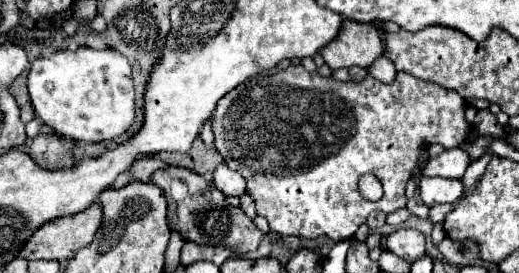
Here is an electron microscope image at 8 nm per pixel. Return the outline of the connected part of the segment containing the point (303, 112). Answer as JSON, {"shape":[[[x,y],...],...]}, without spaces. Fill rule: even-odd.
{"shape":[[[290,65],[288,69],[284,71],[278,71],[274,75],[258,75],[258,77],[252,77],[248,79],[246,83],[238,85],[236,89],[232,89],[230,93],[226,93],[220,101],[218,101],[218,107],[214,111],[214,145],[218,149],[218,153],[222,155],[224,163],[230,167],[230,169],[236,169],[238,173],[244,175],[244,179],[248,181],[248,193],[252,195],[254,203],[256,203],[256,211],[258,215],[266,217],[268,223],[270,223],[270,231],[272,233],[278,233],[278,235],[296,235],[296,237],[306,237],[306,239],[316,239],[320,235],[328,235],[330,239],[334,241],[346,241],[350,237],[354,237],[356,229],[366,223],[366,217],[380,209],[384,211],[386,215],[400,209],[400,207],[406,207],[406,197],[404,197],[404,189],[406,189],[406,183],[412,175],[412,171],[418,167],[420,163],[420,157],[422,157],[422,151],[430,145],[442,145],[444,149],[454,149],[454,147],[460,147],[462,141],[468,139],[468,135],[472,133],[472,125],[464,119],[464,111],[466,111],[466,99],[462,99],[458,93],[454,91],[448,91],[448,89],[442,89],[440,85],[434,85],[430,81],[422,81],[422,79],[416,79],[408,73],[398,73],[396,75],[396,81],[394,85],[384,85],[380,83],[378,79],[374,79],[372,75],[366,75],[366,79],[362,81],[336,81],[332,77],[322,77],[318,73],[308,73],[302,65]],[[364,173],[372,173],[380,179],[382,187],[384,187],[384,197],[376,203],[372,201],[366,201],[360,193],[358,193],[358,177],[364,175]]]}

